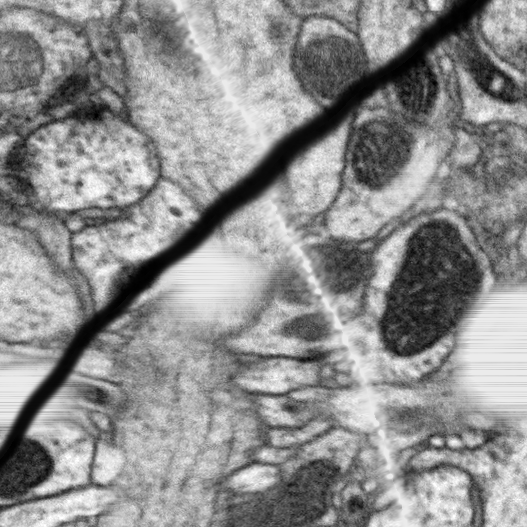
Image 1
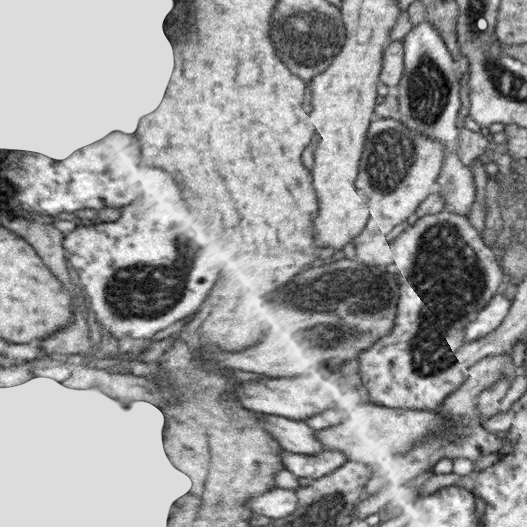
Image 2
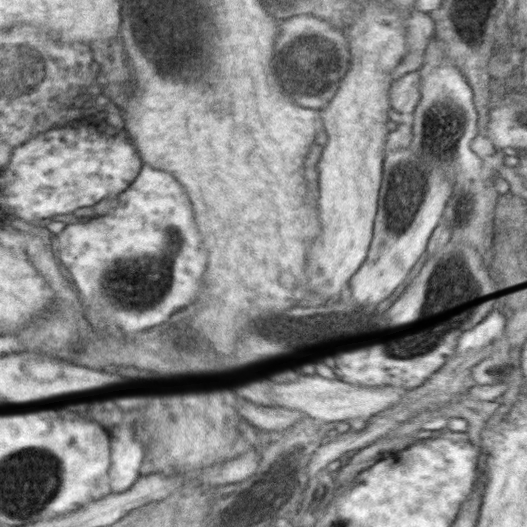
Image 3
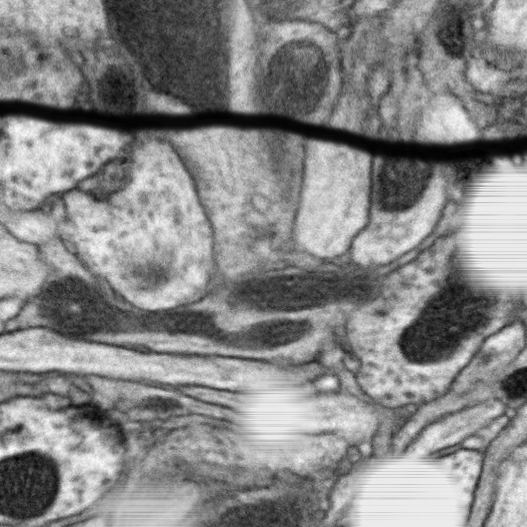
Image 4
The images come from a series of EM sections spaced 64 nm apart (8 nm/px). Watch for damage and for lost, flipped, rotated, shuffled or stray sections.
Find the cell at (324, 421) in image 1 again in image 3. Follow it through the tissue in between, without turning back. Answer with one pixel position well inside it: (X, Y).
(278, 419)

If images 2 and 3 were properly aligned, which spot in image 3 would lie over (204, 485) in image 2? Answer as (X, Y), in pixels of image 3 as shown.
(185, 457)

